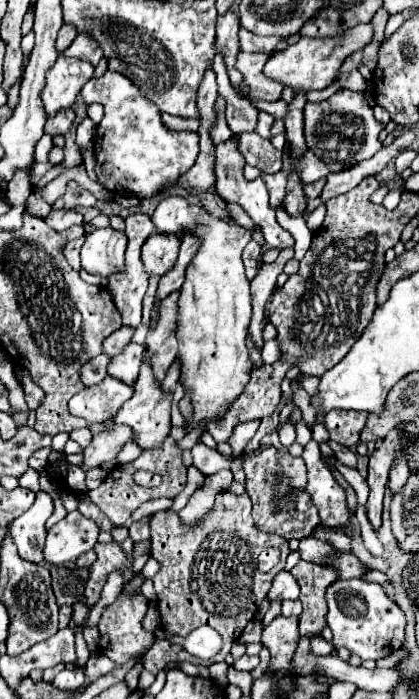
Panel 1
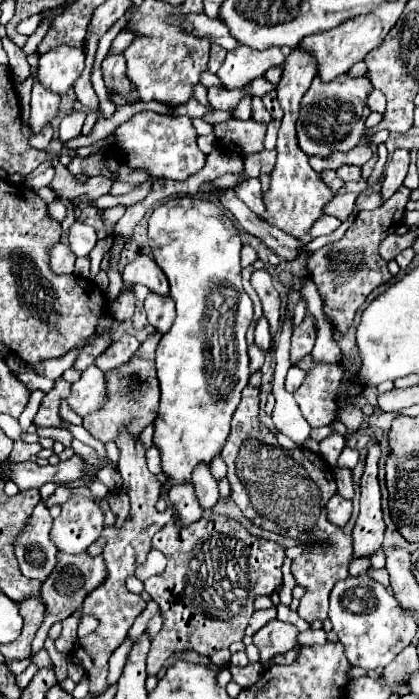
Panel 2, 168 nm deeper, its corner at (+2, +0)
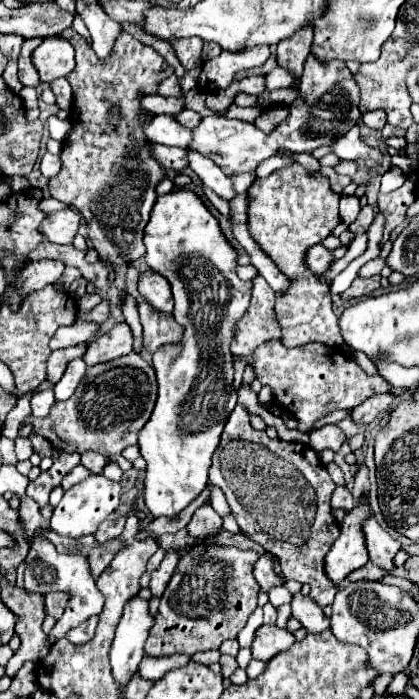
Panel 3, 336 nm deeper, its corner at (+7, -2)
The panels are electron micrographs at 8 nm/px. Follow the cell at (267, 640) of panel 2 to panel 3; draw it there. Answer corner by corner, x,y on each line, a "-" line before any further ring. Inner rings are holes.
261,625
255,631
251,653
253,653
253,659
269,661
277,653
285,651
287,647
291,647
293,643
295,643
293,633
289,633
285,629
279,629
277,625

